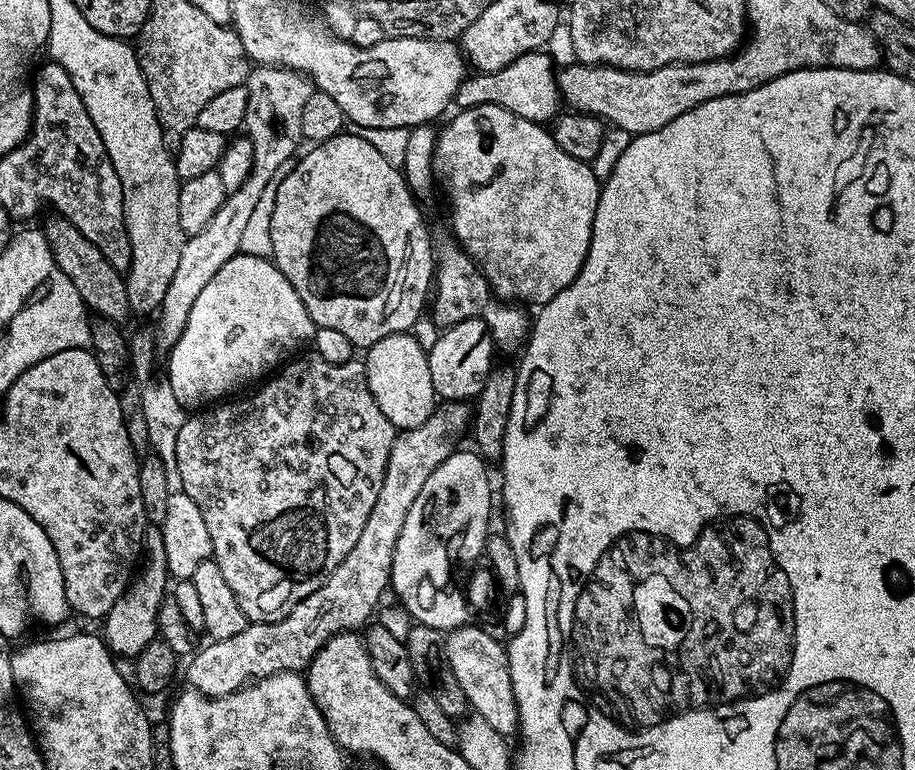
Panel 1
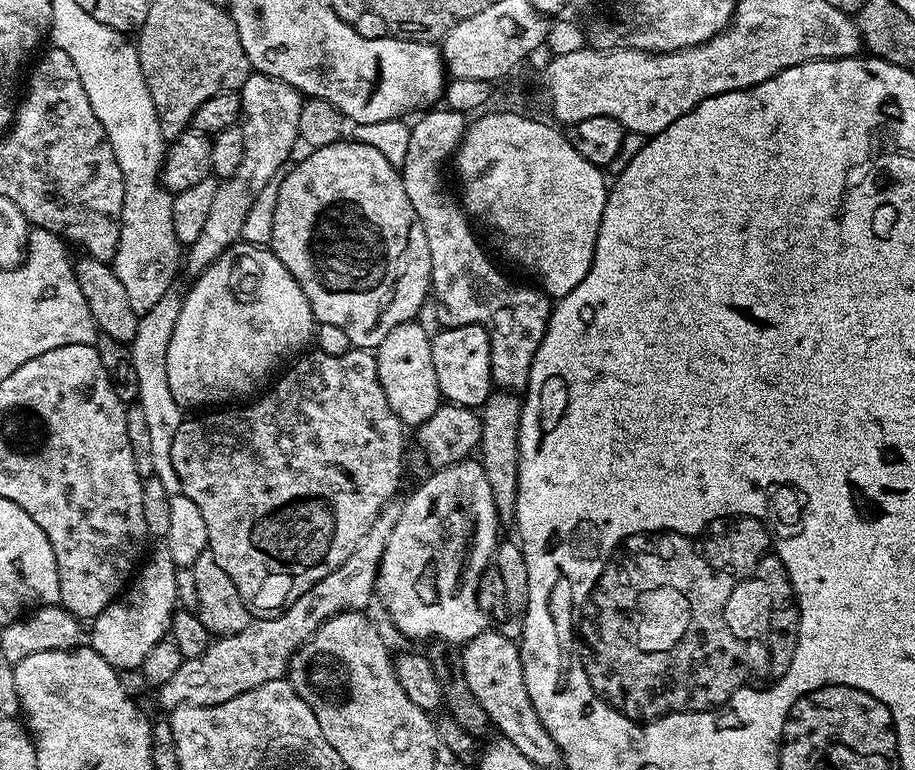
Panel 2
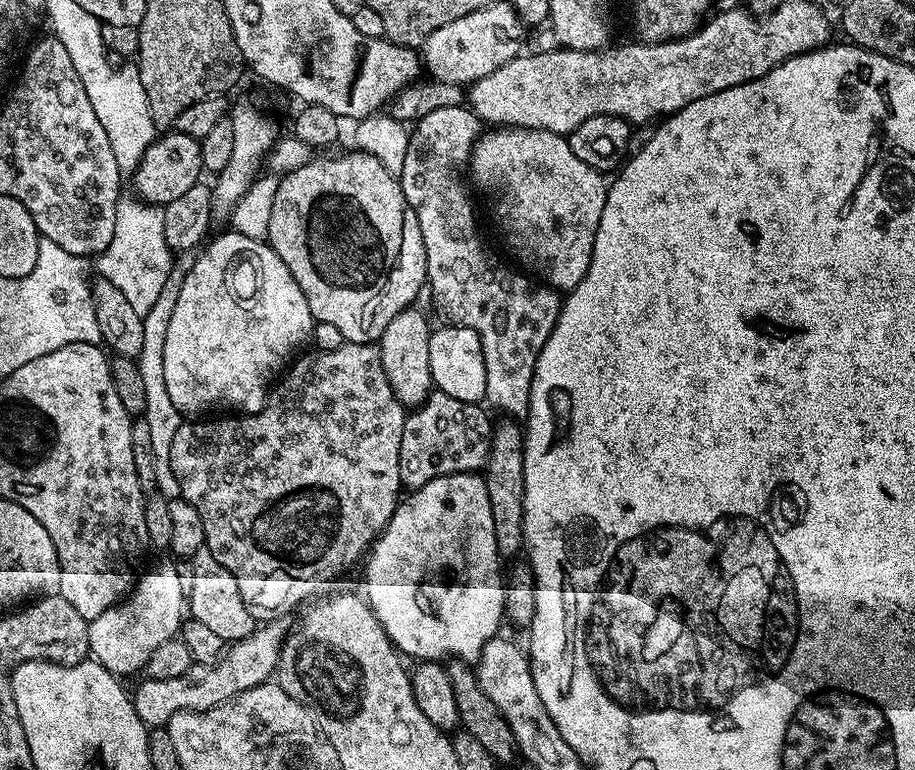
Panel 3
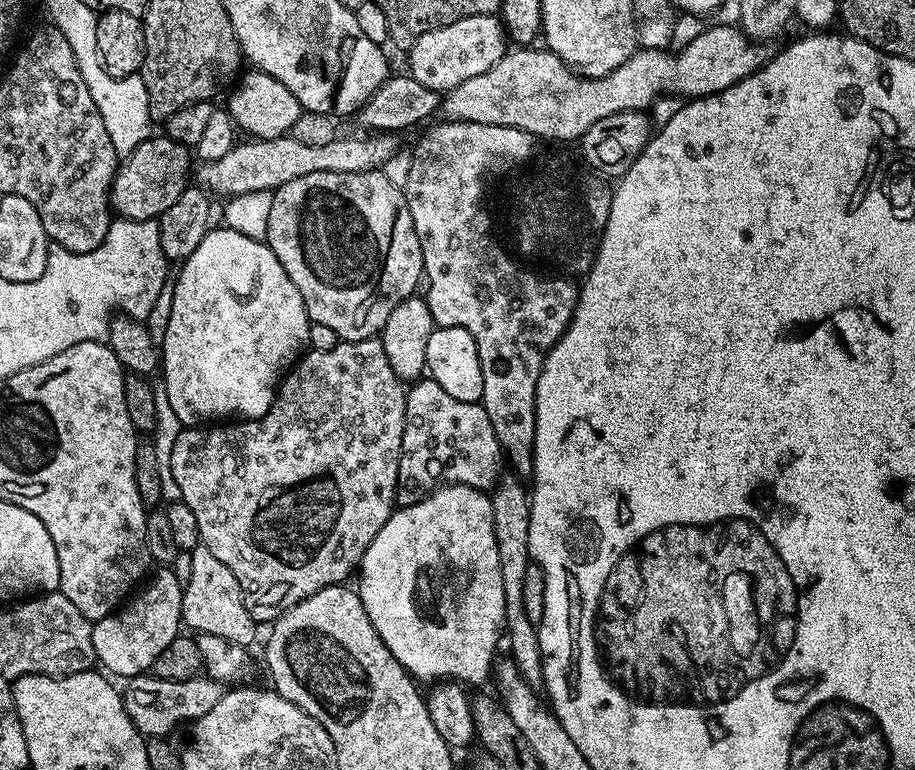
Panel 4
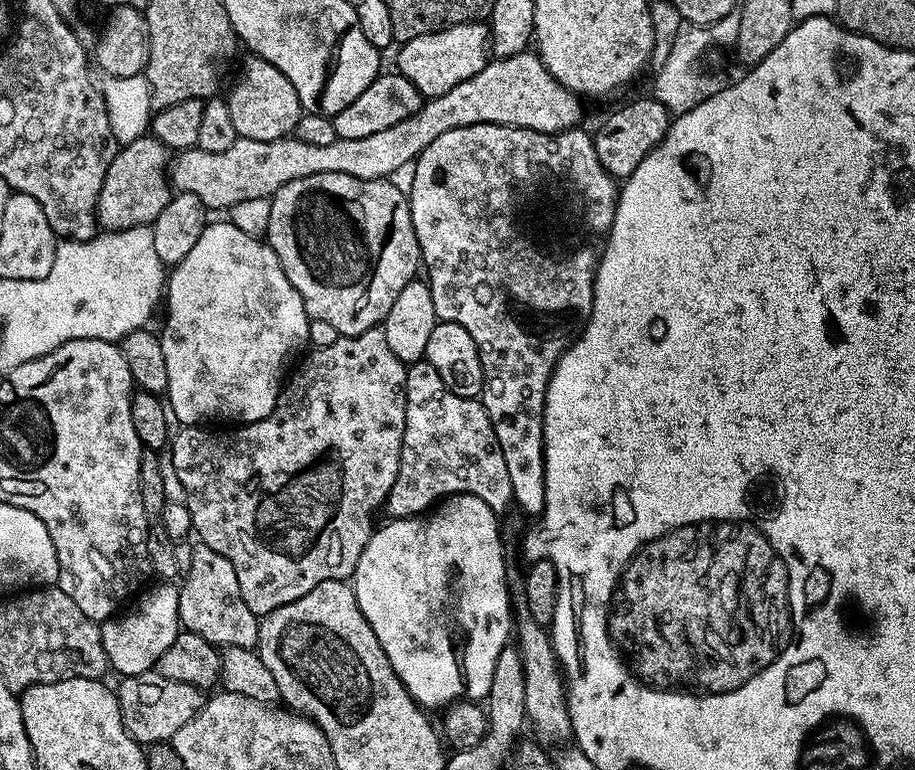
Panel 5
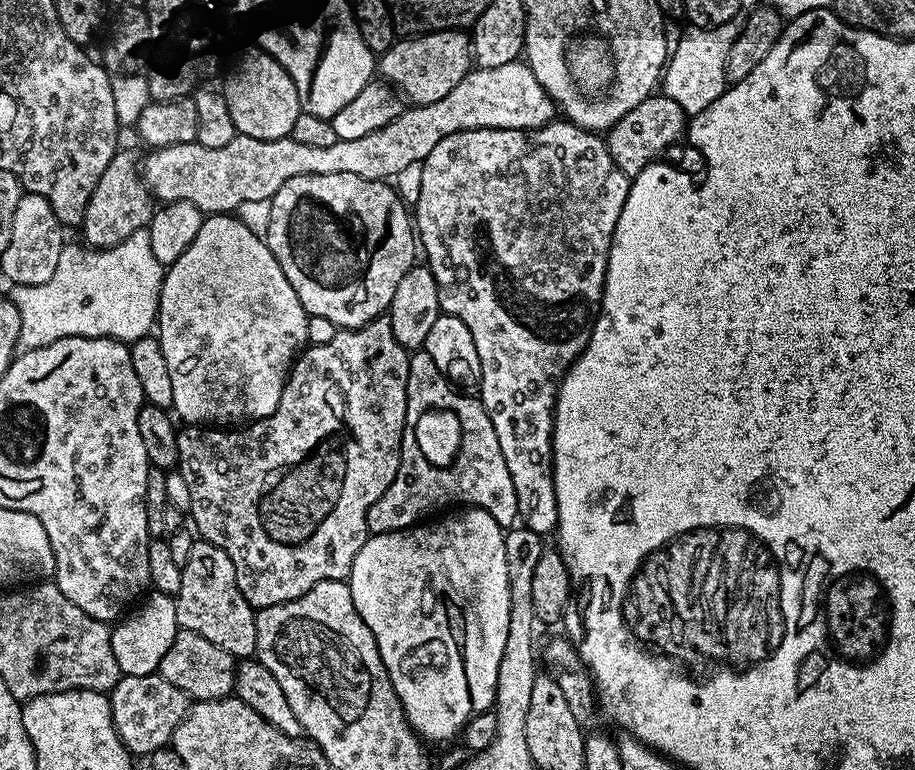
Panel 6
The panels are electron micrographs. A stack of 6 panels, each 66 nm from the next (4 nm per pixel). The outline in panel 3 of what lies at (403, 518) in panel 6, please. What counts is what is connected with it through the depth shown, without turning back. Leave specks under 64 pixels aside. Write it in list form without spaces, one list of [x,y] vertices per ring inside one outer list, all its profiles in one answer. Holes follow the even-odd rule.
[[[429,392],[420,407],[404,417],[400,451],[401,485],[415,490],[451,472],[479,473],[488,461],[494,427],[493,421],[488,421],[482,409],[480,404],[458,402],[458,398],[450,398],[450,394],[445,392]]]

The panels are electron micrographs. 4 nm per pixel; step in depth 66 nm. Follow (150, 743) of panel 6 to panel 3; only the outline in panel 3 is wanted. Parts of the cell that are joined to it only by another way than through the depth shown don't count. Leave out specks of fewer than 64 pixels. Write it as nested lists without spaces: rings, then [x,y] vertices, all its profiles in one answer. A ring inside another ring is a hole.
[[[284,618],[263,621],[246,638],[231,641],[214,666],[194,662],[190,670],[182,674],[182,678],[141,679],[136,692],[131,693],[132,705],[134,710],[138,710],[138,718],[142,718],[142,722],[147,724],[149,729],[163,728],[174,714],[205,712],[254,686],[269,683],[280,661],[280,648],[290,631],[288,622]]]

